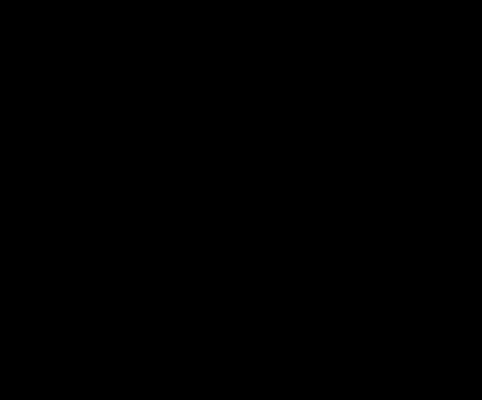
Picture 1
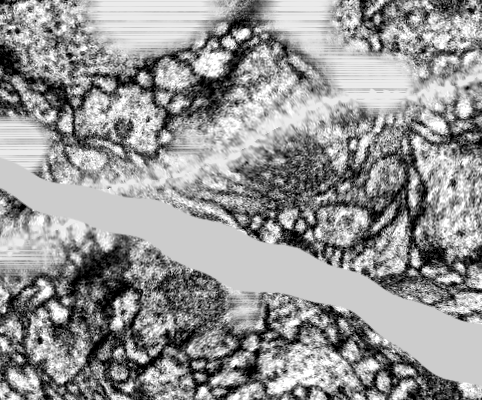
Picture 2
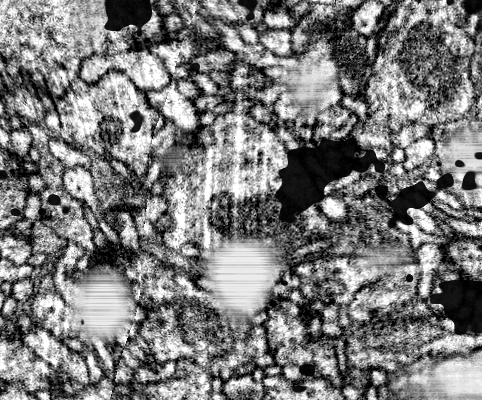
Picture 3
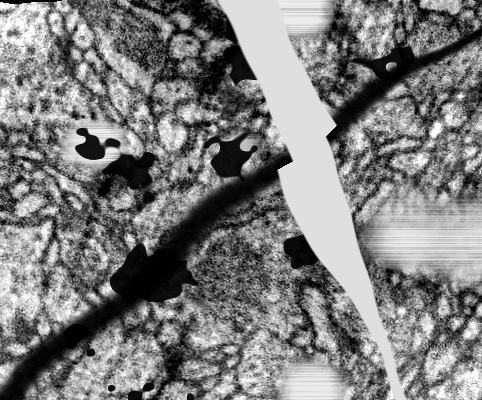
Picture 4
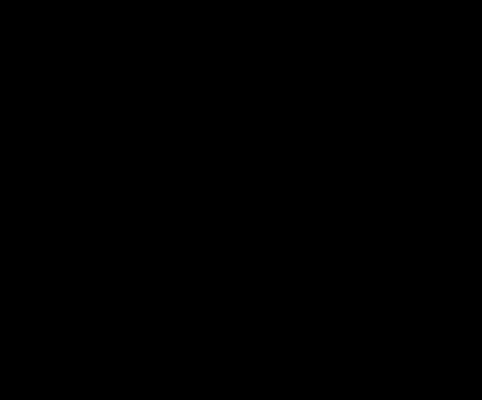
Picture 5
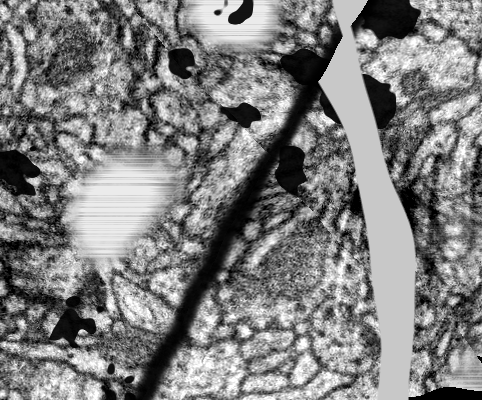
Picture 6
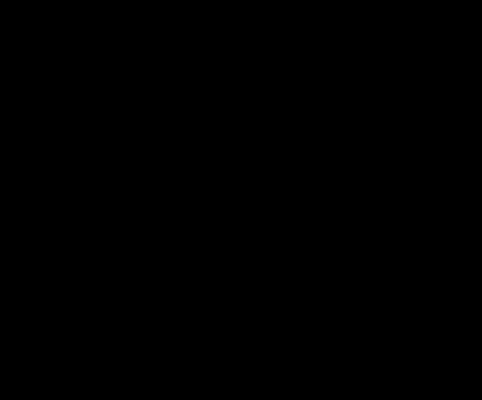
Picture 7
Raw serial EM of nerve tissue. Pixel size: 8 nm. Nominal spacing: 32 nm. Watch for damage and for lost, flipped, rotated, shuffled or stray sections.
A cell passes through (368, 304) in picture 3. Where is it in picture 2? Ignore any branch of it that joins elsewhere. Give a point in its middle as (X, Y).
(385, 256)

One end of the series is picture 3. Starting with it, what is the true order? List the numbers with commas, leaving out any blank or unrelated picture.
3, 6, 2, 4

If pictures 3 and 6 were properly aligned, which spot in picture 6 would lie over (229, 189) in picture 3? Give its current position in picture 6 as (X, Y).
(272, 129)

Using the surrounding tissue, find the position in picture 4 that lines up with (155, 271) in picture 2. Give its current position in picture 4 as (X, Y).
(270, 262)

